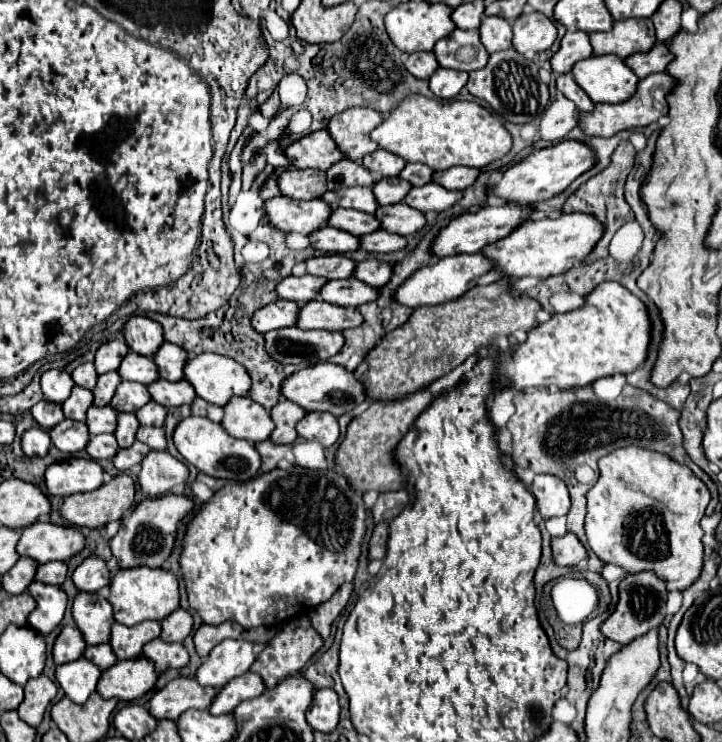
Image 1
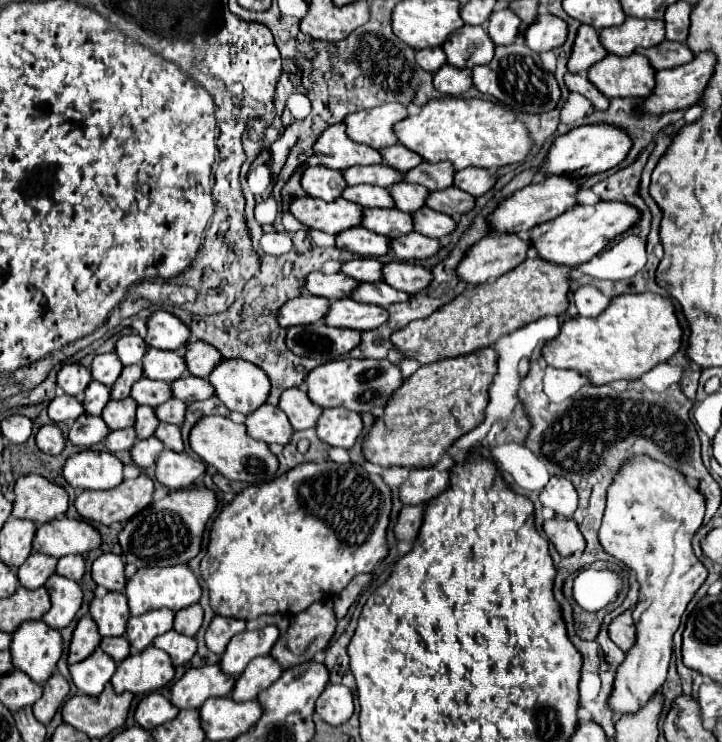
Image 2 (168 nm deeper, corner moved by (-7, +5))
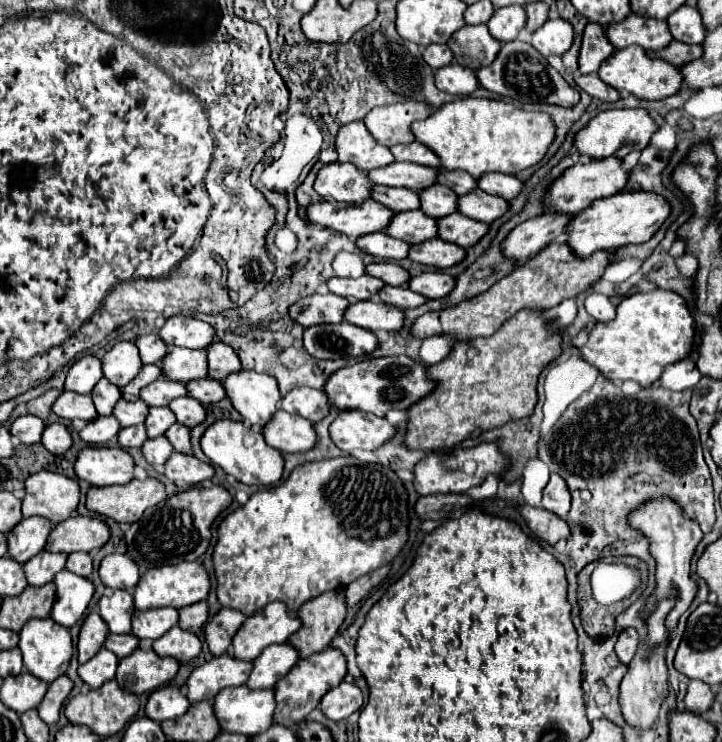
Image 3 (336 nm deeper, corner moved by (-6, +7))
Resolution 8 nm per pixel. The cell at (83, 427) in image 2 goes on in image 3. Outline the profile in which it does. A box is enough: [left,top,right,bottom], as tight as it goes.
[79,417,119,445]

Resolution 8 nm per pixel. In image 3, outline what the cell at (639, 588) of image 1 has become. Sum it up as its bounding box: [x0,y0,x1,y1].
[615,629,639,665]

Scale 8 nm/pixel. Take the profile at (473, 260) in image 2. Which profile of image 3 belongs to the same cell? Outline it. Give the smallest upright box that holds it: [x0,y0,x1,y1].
[503,213,571,263]

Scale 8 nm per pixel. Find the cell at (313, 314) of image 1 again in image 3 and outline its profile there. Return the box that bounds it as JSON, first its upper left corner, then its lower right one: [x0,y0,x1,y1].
[345,301,403,331]

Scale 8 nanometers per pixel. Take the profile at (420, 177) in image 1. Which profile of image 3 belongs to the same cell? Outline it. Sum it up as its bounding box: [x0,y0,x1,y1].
[439,171,477,195]

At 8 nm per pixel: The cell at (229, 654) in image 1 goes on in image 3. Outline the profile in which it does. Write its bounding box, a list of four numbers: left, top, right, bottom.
[233,601,299,661]

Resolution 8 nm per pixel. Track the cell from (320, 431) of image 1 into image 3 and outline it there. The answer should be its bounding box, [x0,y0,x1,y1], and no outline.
[331,411,397,451]

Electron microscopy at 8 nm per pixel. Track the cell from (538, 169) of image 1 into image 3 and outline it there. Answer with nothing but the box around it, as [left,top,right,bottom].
[575,107,659,159]

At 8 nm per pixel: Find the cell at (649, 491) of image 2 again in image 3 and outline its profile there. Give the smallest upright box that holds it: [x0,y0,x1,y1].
[629,499,703,633]

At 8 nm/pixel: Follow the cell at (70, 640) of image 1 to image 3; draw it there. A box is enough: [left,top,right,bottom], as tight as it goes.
[77,611,109,663]

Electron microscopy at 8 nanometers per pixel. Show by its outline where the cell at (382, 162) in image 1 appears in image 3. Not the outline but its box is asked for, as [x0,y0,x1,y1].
[391,141,441,167]

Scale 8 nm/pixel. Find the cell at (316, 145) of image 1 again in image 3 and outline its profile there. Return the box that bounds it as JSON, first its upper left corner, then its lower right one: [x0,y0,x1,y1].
[335,121,395,171]

